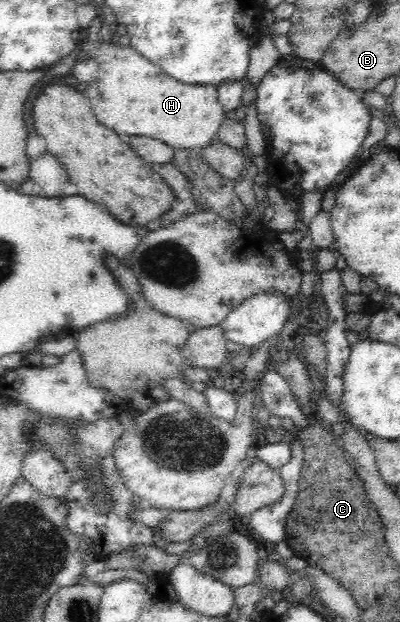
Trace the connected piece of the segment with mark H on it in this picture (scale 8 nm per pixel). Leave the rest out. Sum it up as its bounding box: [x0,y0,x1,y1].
[79,17,225,151]

